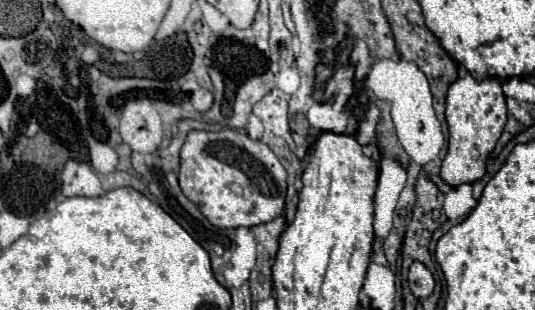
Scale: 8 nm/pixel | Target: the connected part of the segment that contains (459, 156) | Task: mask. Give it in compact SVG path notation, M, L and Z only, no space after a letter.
M469 73L459 77L447 91L445 115L449 127L449 149L441 165L441 177L451 187L461 183L475 183L485 175L485 161L501 137L507 121L507 105L501 91L501 81L497 77L477 81Z

